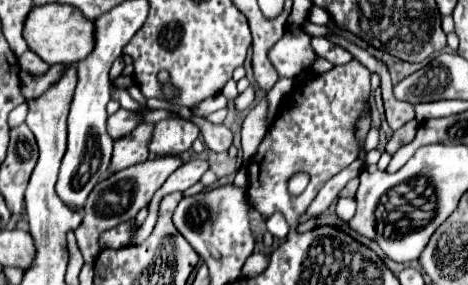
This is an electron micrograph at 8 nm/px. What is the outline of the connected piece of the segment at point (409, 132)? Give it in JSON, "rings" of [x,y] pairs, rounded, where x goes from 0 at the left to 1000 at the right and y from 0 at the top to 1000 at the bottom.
{"rings":[[[878,421],[878,428],[870,428],[865,442],[857,442],[853,456],[844,456],[840,477],[835,477],[835,491],[831,491],[827,512],[823,512],[823,533],[827,533],[827,540],[844,540],[861,505],[874,505],[874,498],[887,484],[891,442],[895,442],[895,428],[891,428],[891,421]]]}

